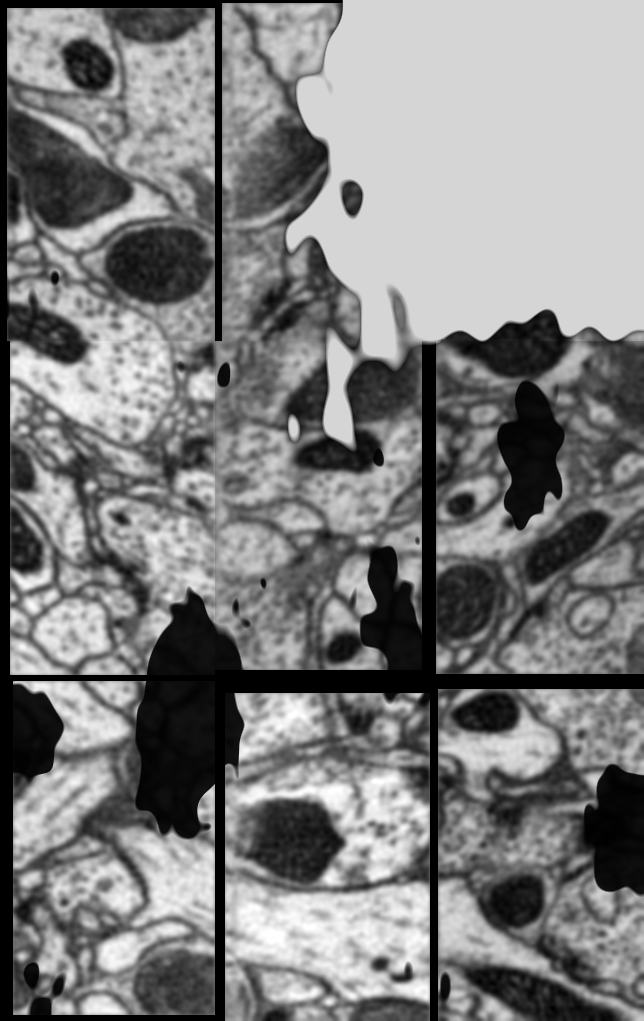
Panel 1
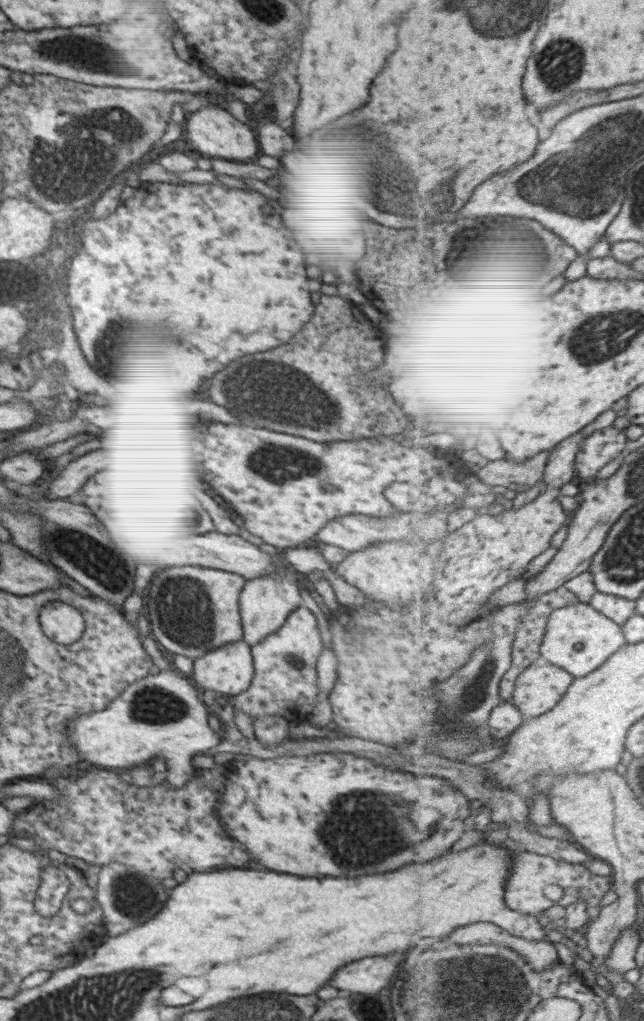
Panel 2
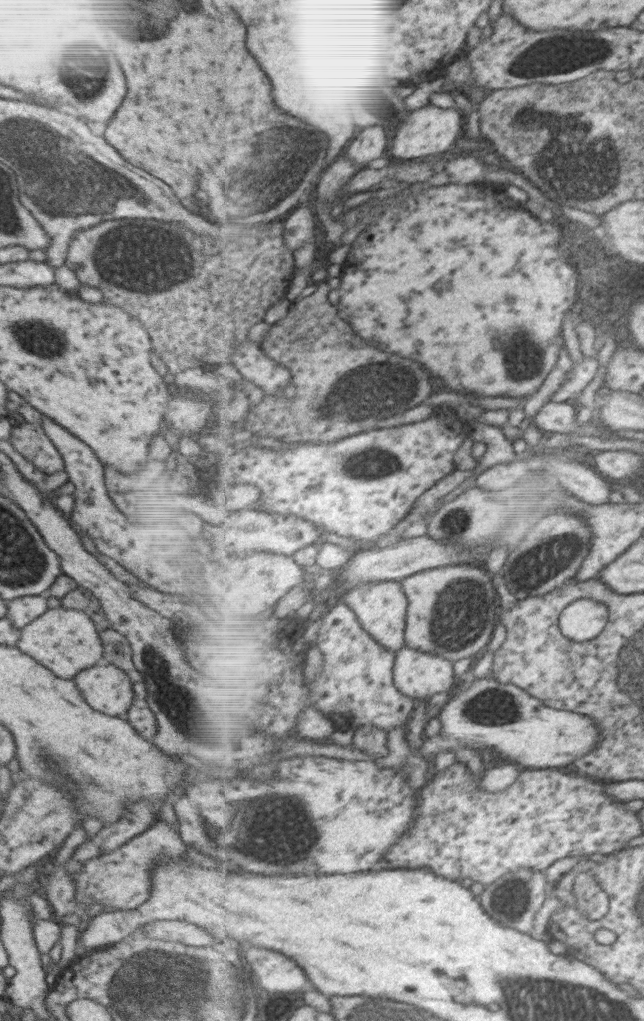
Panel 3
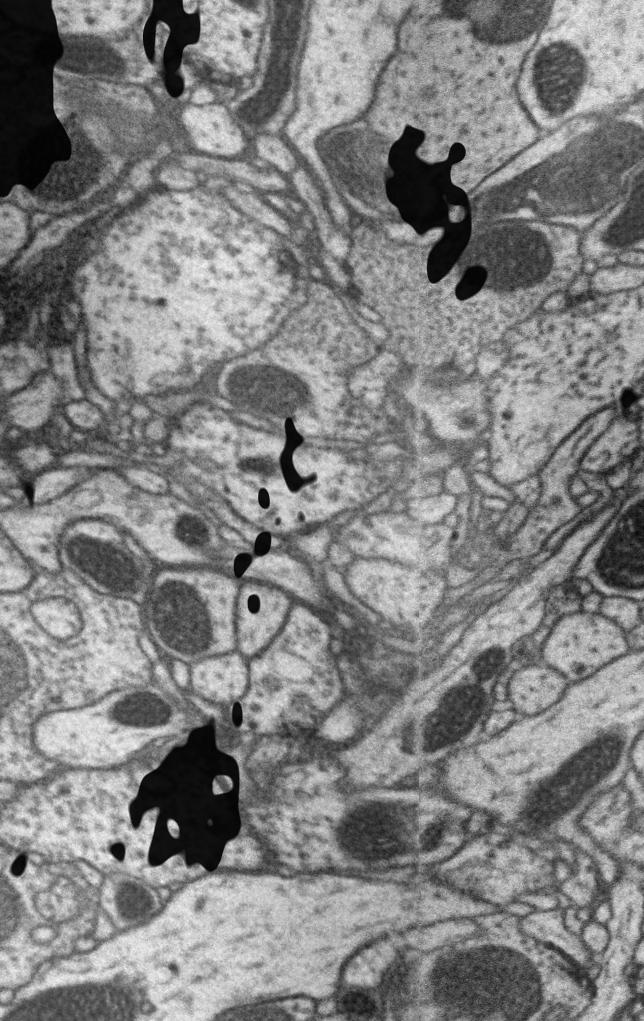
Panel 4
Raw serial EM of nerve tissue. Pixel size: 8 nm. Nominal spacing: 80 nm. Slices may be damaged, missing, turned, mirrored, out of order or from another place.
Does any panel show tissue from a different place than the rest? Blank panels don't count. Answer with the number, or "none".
none

